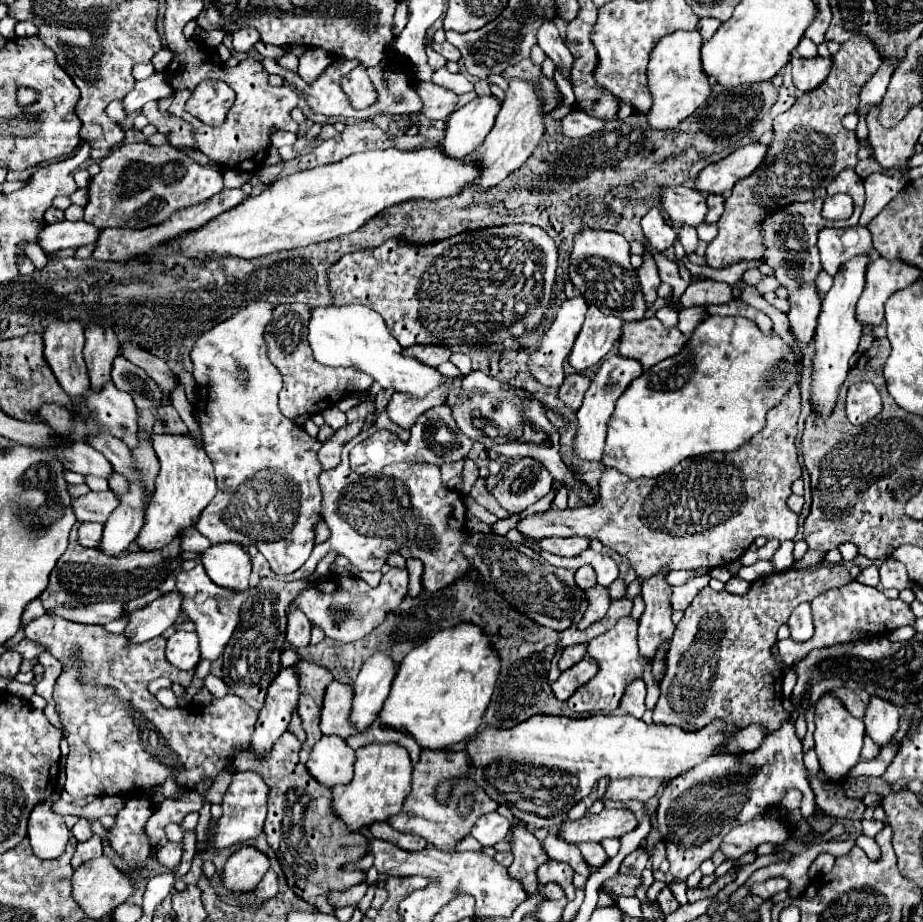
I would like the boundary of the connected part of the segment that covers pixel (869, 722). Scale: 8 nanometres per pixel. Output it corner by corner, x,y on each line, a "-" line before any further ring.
871,699
863,721
865,735
871,737
879,747
883,747
891,741
891,737
897,731
899,709
891,707
891,703
883,703
883,699

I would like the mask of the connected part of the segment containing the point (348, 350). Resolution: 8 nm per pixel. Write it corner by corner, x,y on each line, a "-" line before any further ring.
363,305
347,307
315,307
311,309
309,319
309,345
315,359
321,365
329,367
357,367
363,373
371,375
381,387
411,393
413,397
423,397
427,391
433,391
443,383
443,375
435,367
427,367
417,359
401,355
401,345
395,343
395,337
387,331
379,313

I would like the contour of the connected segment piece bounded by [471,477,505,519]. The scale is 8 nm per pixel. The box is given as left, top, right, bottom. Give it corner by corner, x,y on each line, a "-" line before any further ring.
479,477
479,481
473,485
471,497
473,497
479,505
483,505
483,507
487,507
491,513
495,513
499,519
505,517
505,511
499,507
499,503
495,501
495,497
486,491
484,478

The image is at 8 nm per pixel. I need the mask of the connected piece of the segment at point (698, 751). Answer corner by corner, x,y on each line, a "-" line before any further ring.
597,713
585,719
535,715
535,719
527,719
527,723
519,723
519,727
507,731
487,727
471,739
467,751
473,757
471,779
475,779
491,799
507,805
525,825
557,827
567,821
567,811
585,799
601,777
659,777
671,781
709,755
719,753
717,747
737,731
739,729
727,727
723,721
715,721
701,731
683,733
679,727
645,725
631,715

